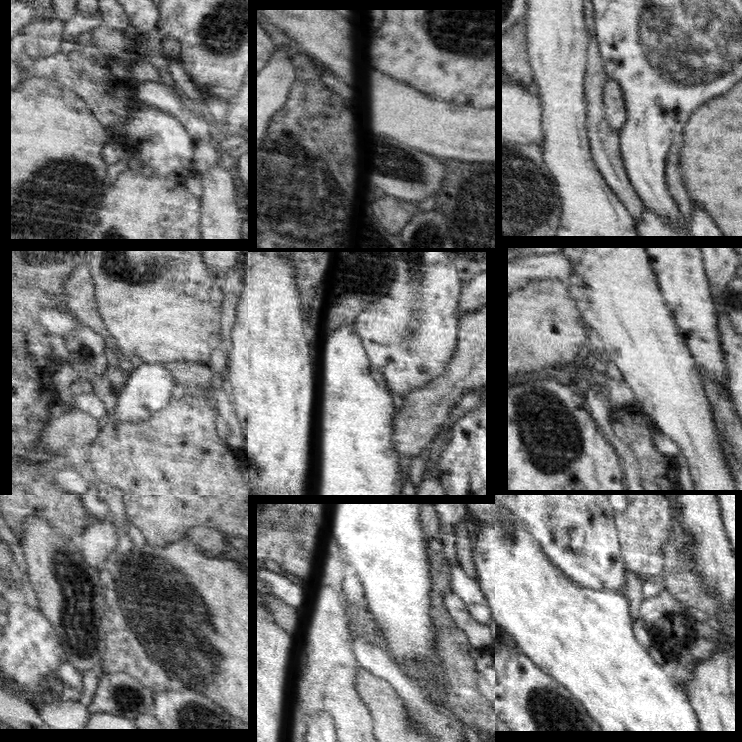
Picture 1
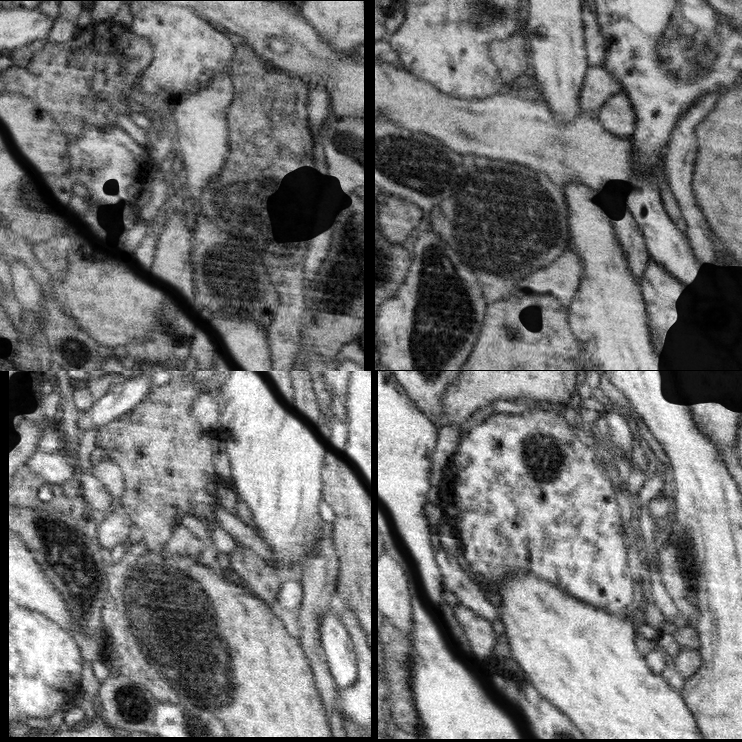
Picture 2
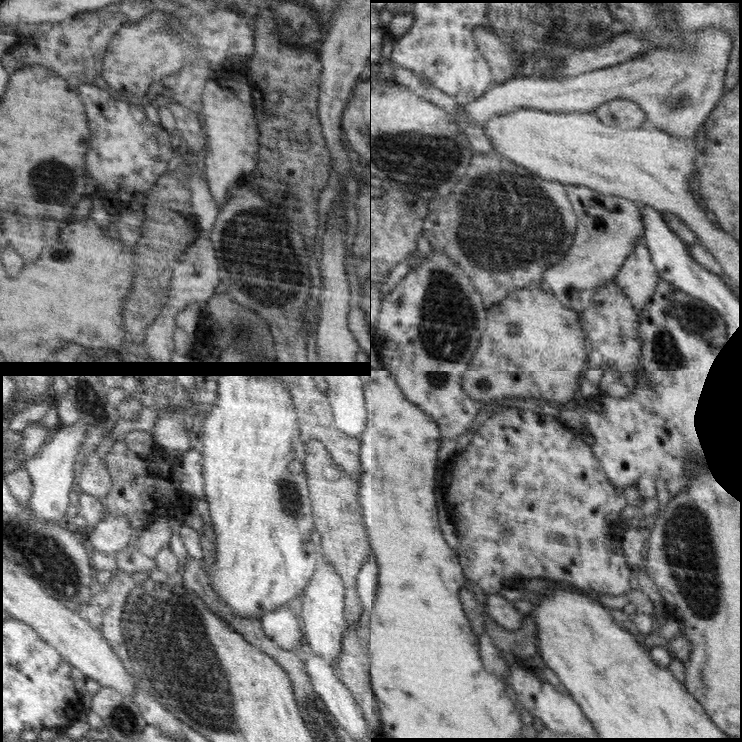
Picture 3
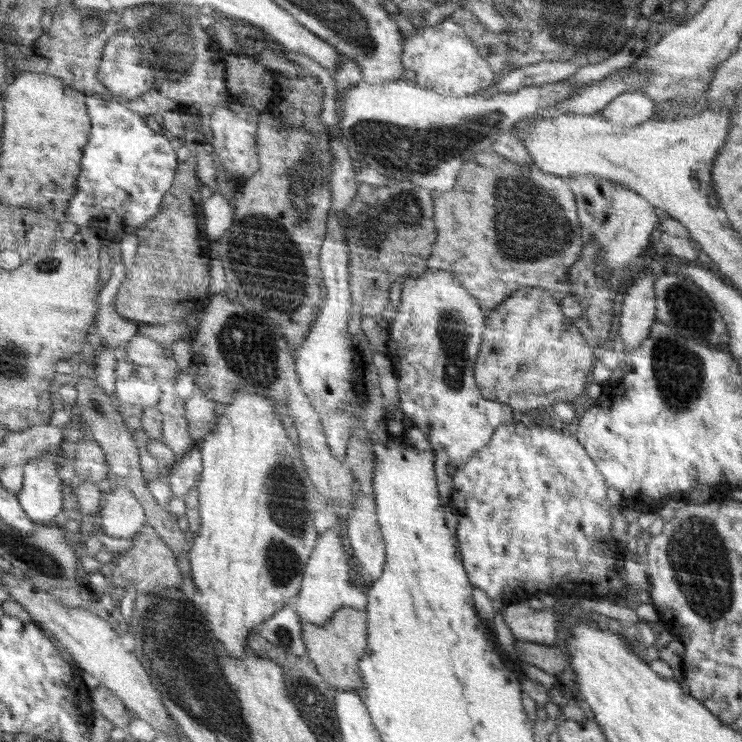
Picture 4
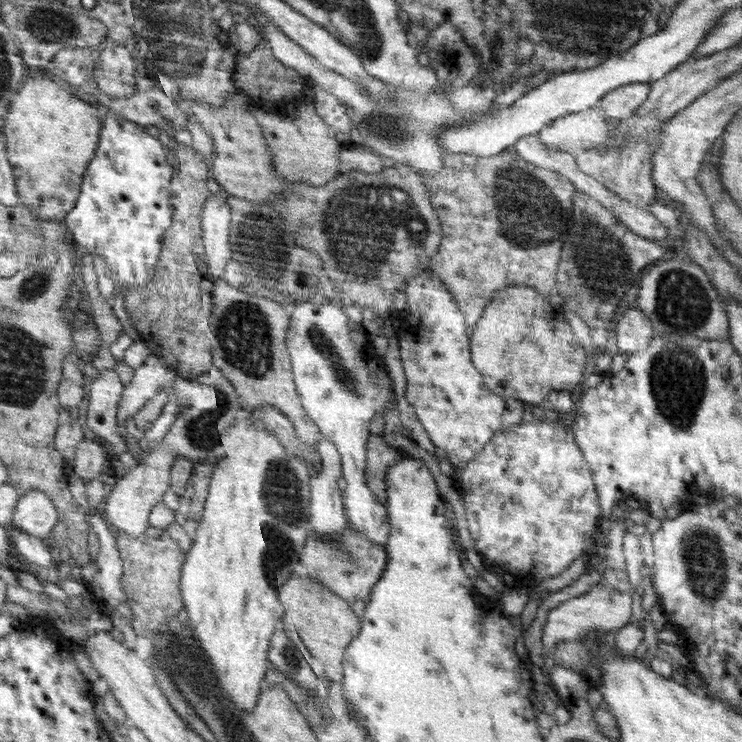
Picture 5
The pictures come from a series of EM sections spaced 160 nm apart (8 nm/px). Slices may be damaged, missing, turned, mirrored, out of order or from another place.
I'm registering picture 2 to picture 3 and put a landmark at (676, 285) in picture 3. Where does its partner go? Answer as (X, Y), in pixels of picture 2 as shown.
(675, 287)

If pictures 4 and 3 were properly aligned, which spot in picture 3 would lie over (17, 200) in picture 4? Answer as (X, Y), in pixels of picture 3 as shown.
(16, 191)

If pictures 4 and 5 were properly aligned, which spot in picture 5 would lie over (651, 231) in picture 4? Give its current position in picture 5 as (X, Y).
(648, 220)

